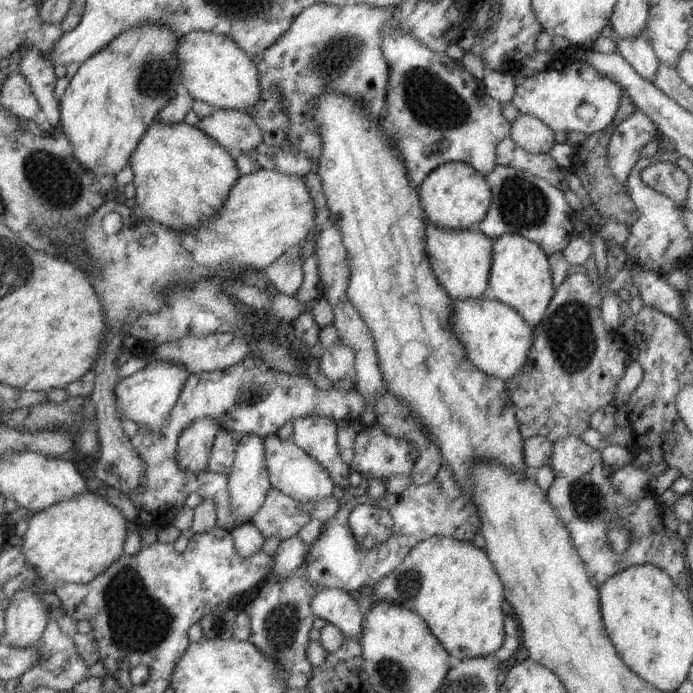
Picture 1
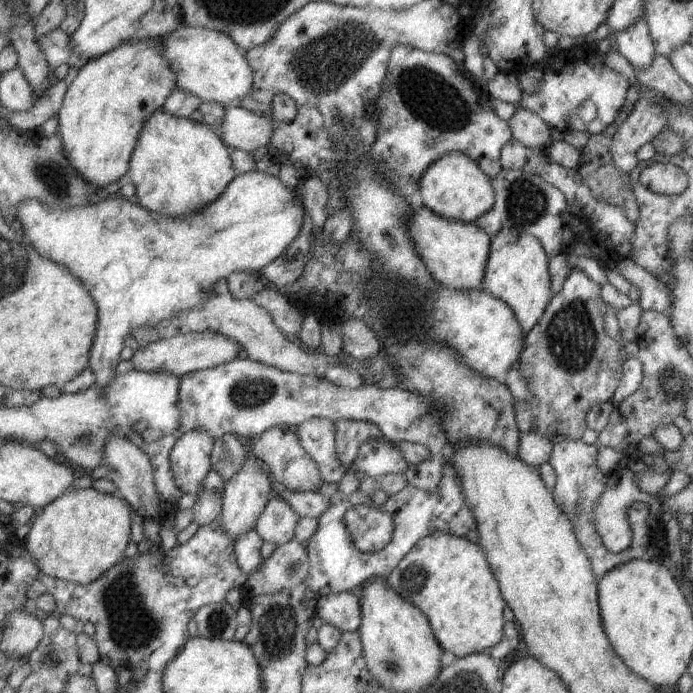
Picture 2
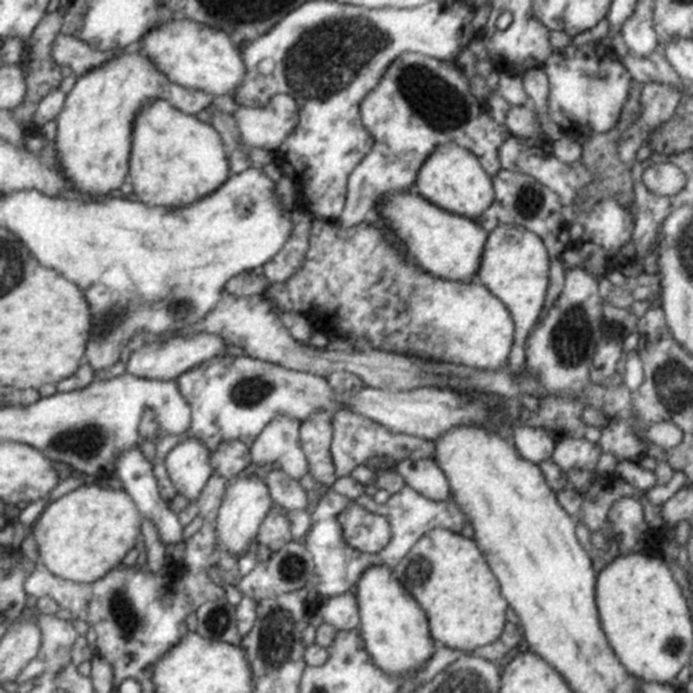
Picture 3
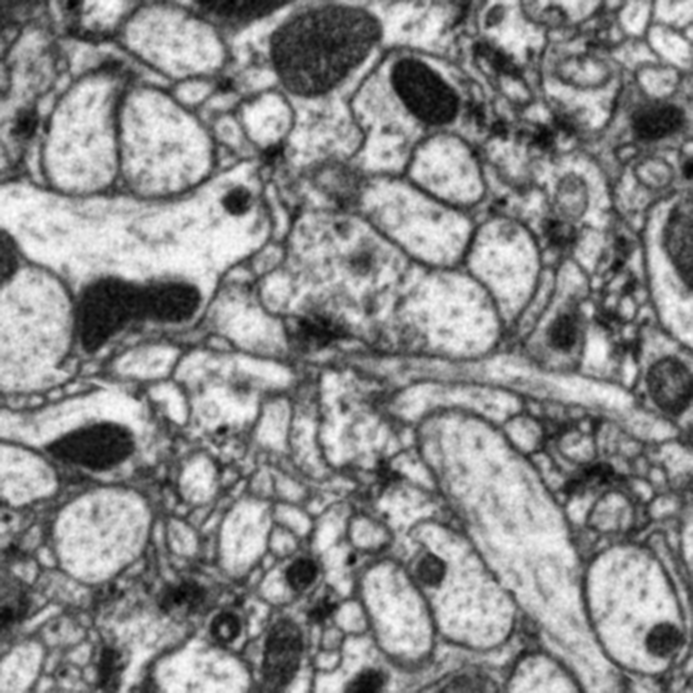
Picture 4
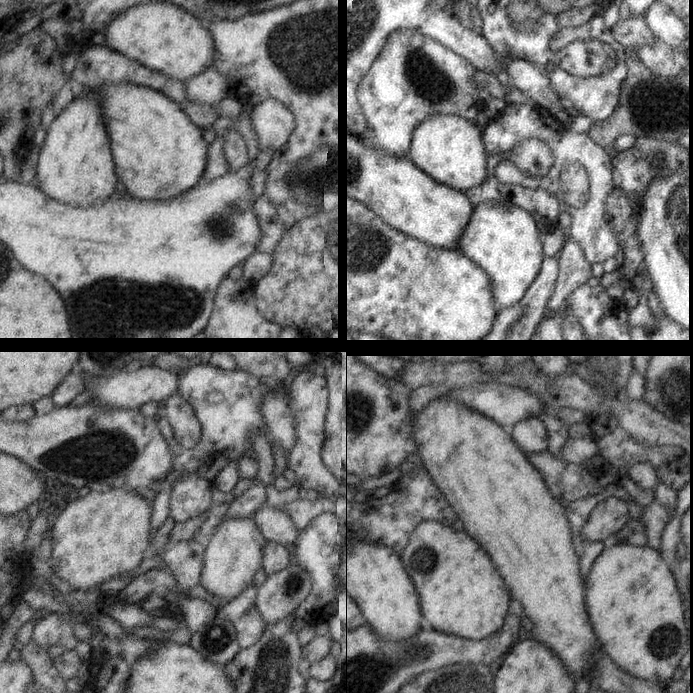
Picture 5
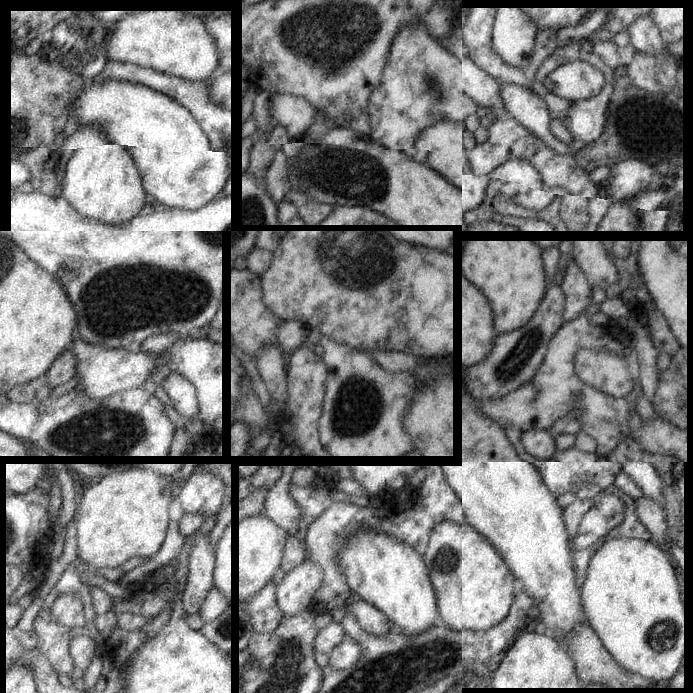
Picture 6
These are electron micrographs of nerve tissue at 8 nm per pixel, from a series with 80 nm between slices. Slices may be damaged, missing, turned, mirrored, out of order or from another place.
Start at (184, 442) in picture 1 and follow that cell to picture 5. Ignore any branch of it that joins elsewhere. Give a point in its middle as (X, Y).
(192, 494)

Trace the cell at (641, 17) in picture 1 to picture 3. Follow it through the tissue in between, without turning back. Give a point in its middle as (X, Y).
(623, 5)

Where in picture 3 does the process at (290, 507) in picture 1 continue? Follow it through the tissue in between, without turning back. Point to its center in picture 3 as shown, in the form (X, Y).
(274, 533)

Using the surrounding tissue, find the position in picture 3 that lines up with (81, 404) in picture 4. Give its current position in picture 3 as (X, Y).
(73, 399)

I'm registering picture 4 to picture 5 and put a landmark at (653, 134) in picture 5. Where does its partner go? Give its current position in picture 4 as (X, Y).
(649, 146)

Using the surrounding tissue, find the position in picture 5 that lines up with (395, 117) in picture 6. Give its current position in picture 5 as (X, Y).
(389, 107)

